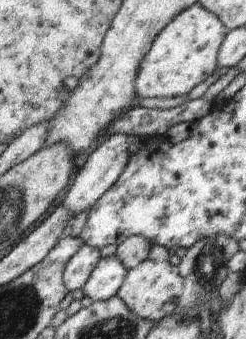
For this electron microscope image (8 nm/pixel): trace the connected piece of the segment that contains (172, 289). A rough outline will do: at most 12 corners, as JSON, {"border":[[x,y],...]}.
{"border":[[144,260],[123,277],[116,297],[140,319],[175,313],[178,268]]}

